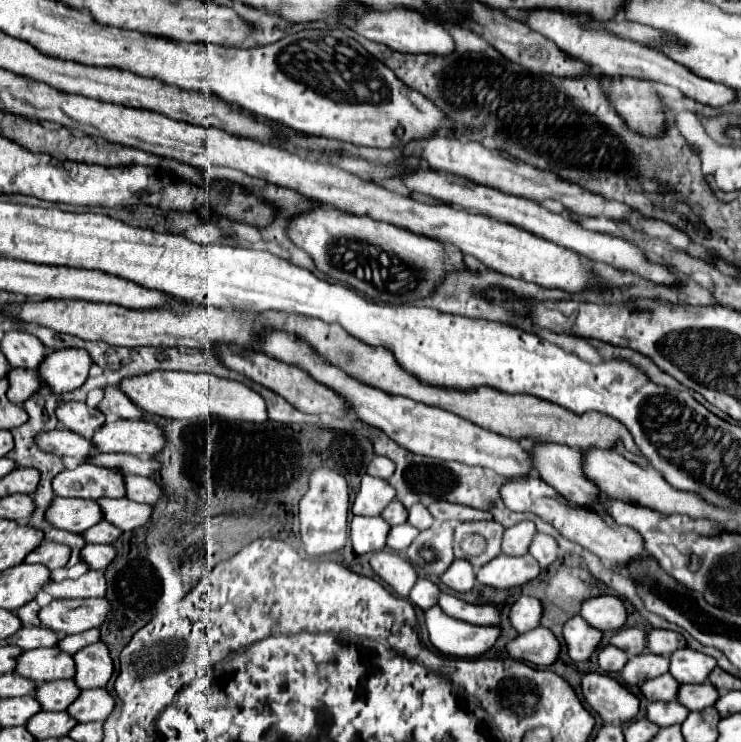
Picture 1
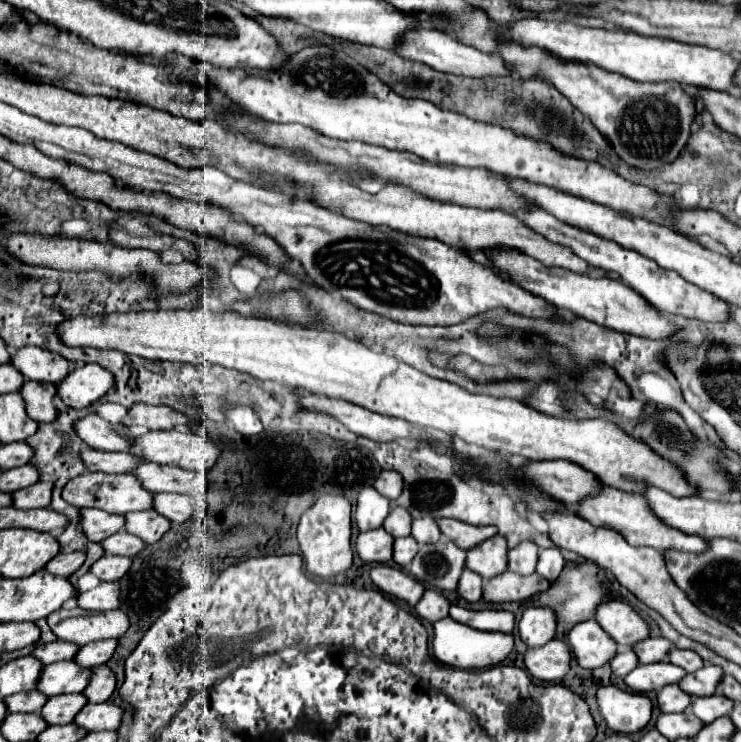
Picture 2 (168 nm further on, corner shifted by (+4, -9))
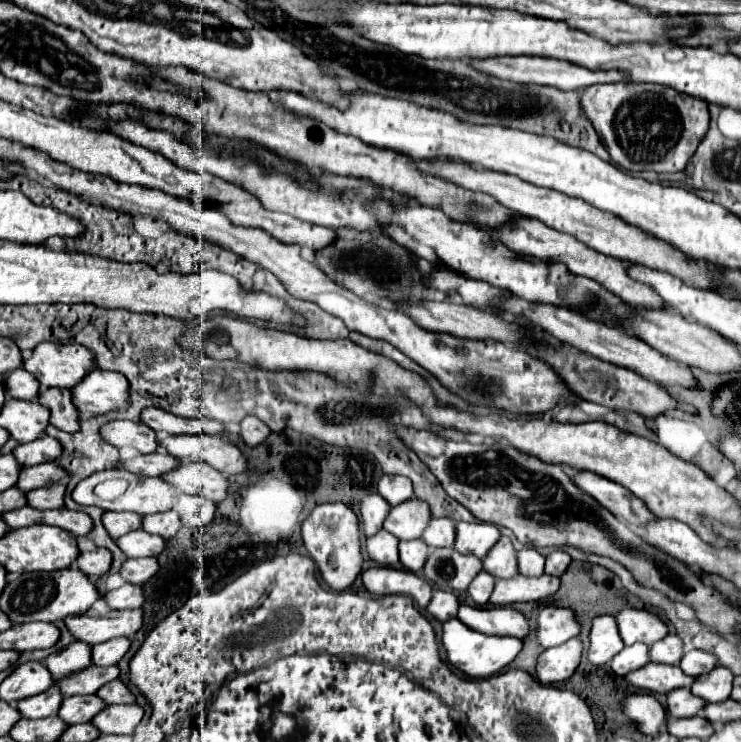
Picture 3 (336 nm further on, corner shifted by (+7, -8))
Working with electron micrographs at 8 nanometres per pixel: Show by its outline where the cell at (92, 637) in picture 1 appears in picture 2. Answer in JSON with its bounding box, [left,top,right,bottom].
[75,640,117,668]

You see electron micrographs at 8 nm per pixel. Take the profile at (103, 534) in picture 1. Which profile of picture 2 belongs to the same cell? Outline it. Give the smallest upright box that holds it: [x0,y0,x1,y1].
[99,532,145,556]

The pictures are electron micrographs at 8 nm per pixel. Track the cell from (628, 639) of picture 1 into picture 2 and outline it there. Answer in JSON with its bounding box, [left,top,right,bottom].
[631,638,671,664]

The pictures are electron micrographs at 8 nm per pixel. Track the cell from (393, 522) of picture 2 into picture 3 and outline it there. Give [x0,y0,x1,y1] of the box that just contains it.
[384,499,432,541]

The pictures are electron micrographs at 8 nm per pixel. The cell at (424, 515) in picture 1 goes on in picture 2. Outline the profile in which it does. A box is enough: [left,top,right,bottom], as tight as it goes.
[411,518,441,542]

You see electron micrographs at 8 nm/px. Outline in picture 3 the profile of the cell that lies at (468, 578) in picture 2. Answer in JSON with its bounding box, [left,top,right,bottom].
[468,571,496,605]

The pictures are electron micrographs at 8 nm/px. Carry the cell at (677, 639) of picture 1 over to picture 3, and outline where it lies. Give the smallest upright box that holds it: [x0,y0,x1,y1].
[680,649,718,677]

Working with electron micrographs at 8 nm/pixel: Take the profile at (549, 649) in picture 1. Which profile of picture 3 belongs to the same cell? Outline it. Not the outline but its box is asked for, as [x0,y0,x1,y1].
[536,639,582,685]

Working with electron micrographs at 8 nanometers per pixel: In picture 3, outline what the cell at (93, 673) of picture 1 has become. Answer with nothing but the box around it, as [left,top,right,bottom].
[98,681,136,705]

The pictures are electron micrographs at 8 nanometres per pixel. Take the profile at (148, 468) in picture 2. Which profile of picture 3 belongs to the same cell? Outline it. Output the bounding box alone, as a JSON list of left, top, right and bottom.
[162,461,230,503]

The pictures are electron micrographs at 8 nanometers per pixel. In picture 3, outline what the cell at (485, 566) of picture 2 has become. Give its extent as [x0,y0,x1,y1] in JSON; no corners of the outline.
[482,537,518,579]

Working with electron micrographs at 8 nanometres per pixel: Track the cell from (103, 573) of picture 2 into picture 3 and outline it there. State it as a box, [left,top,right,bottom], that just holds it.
[120,557,160,585]

